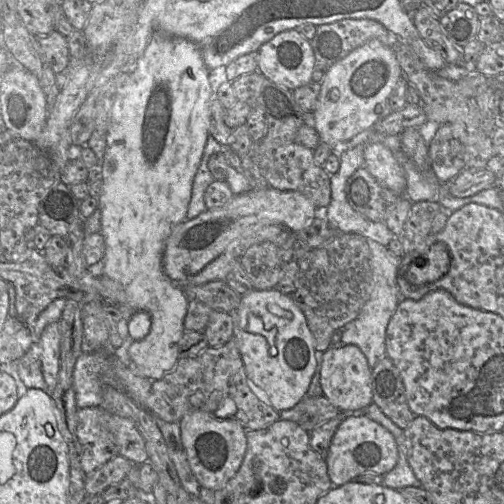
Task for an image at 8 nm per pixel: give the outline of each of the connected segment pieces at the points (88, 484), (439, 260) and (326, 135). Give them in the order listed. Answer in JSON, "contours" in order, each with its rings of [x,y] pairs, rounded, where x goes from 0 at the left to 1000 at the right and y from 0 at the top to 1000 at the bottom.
{"contours":[[[[230,903],[187,935],[173,938],[167,954],[171,982],[198,982],[210,968],[238,956],[262,923],[260,915]]],[[[879,480],[855,484],[845,506],[829,508],[813,526],[808,556],[823,567],[855,563],[875,554],[891,536],[893,504]]],[[[750,77],[730,81],[651,135],[635,165],[623,220],[617,220],[623,228],[623,254],[635,272],[635,286],[621,300],[623,321],[631,329],[643,327],[667,286],[698,276],[712,264],[738,254],[758,232],[780,224],[770,212],[770,194],[796,151],[802,149],[778,95]]]]}

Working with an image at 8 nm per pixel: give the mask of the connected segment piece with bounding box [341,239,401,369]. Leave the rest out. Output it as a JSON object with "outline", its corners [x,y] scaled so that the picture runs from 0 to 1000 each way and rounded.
{"outline":[[[730,474],[734,492],[734,562],[730,589],[710,627],[681,649],[677,683],[706,685],[728,710],[738,732],[766,708],[766,653],[796,595],[788,565],[788,540],[796,512],[782,508],[768,490]]]}

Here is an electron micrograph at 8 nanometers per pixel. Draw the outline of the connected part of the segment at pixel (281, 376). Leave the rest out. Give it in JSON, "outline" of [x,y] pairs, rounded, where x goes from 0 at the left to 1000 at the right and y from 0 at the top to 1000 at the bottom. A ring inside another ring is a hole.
{"outline":[[[550,573],[502,575],[480,587],[466,617],[456,619],[490,760],[498,756],[532,786],[534,804],[552,817],[583,810],[607,784],[629,728],[623,669],[607,631],[575,585]],[[502,623],[522,637],[524,653],[550,653],[546,685],[550,702],[534,704],[534,683],[524,667],[490,659],[492,627]]]}

